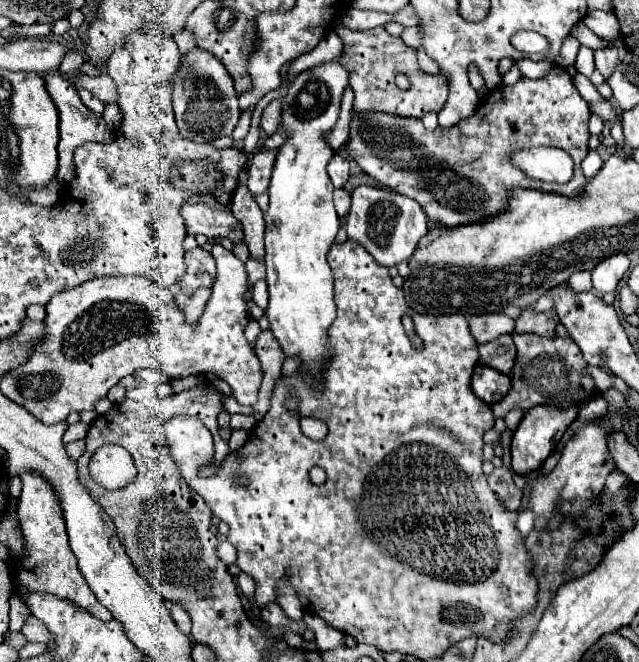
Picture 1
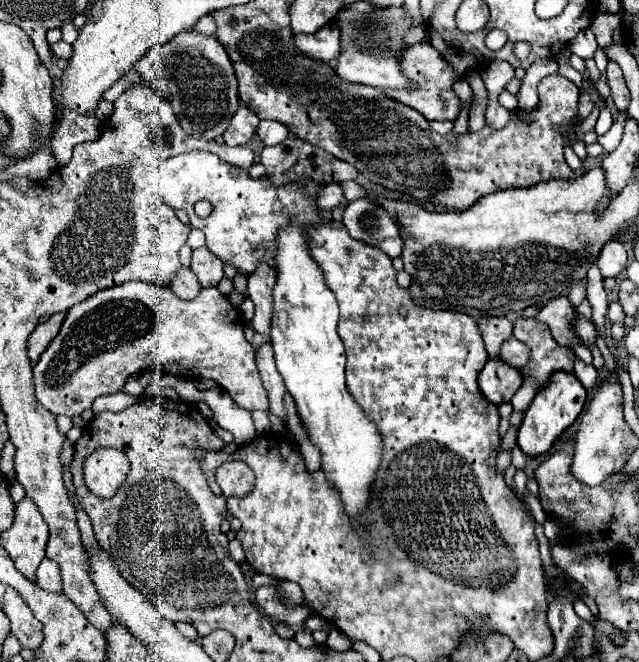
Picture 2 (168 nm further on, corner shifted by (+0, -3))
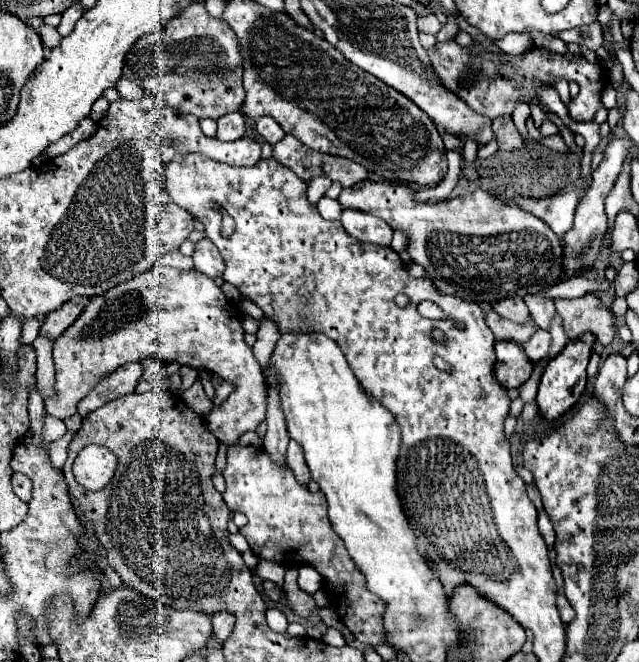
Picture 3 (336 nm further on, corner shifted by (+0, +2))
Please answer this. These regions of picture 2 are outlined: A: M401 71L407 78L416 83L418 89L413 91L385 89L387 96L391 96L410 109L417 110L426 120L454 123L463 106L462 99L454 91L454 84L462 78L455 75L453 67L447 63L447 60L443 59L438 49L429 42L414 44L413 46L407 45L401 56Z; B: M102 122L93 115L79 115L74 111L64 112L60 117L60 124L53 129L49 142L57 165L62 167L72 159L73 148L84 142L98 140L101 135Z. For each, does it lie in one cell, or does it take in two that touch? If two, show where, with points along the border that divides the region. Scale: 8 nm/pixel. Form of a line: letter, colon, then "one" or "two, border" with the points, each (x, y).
A: one
B: one

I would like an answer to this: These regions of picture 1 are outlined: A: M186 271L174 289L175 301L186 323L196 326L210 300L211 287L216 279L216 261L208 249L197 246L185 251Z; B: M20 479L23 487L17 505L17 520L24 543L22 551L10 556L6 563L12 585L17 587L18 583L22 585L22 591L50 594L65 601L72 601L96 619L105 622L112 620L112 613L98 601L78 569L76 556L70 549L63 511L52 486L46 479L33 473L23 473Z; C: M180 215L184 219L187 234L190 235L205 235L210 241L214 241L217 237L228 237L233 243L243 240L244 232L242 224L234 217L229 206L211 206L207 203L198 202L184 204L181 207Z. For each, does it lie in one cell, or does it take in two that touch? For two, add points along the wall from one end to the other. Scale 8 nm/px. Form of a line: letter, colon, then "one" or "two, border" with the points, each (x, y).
A: two, border (176, 289), (178, 288), (185, 292), (201, 287), (210, 289)
B: one
C: one

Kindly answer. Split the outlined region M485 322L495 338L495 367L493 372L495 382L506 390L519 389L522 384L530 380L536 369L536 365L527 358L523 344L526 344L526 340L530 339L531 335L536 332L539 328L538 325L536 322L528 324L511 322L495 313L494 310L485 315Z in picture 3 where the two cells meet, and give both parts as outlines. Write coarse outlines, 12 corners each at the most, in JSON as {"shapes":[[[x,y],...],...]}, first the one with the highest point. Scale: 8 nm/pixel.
{"shapes":[[[494,310],[485,315],[495,342],[523,346],[539,328],[536,322],[519,324]],[[495,342],[495,382],[519,389],[536,365],[523,346]]]}

